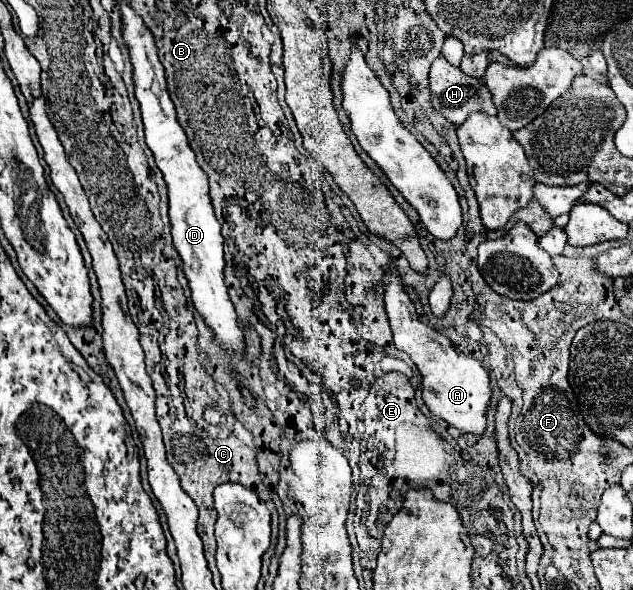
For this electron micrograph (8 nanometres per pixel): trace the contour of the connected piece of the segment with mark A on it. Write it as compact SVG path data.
M390 266L390 272L384 276L384 284L386 284L384 304L386 304L386 314L390 318L390 326L394 334L394 346L406 352L410 360L416 364L422 376L424 404L434 416L446 420L450 426L458 428L460 432L482 436L486 432L486 412L488 412L488 404L492 396L488 372L482 368L478 360L458 352L444 334L440 334L432 326L426 326L418 320L414 304L410 302L398 278L398 272L392 266Z

